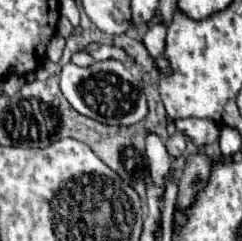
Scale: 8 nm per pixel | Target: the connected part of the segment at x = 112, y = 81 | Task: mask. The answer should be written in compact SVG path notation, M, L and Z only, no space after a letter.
M117 59L97 61L87 69L77 67L73 63L65 65L61 69L61 93L77 113L107 125L133 125L145 119L149 113L141 81L133 81L131 71Z

